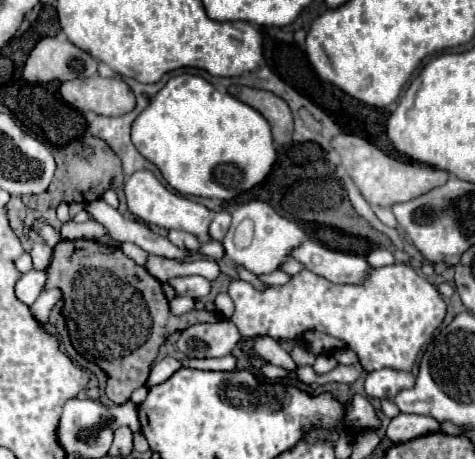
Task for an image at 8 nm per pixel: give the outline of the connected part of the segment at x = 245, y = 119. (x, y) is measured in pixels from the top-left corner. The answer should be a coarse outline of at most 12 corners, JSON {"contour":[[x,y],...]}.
{"contour":[[194,74],[132,142],[184,196],[232,200],[276,160],[264,116]]}

